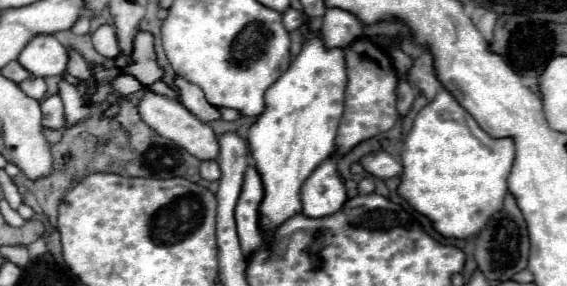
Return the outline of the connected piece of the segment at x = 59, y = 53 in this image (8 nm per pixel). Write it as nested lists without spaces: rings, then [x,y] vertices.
[[[35,36],[19,54],[19,62],[33,76],[61,76],[67,70],[69,52],[55,36]]]

